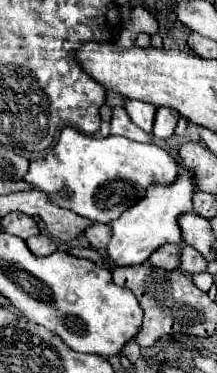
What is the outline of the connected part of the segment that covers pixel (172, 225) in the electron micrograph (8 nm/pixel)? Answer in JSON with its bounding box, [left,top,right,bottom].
[106,171,196,267]

